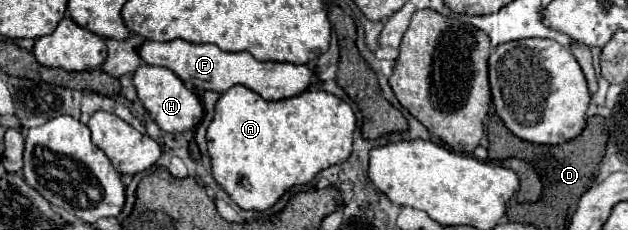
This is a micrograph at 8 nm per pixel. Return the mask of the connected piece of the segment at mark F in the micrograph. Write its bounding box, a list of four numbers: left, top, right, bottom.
[140,39,320,101]

